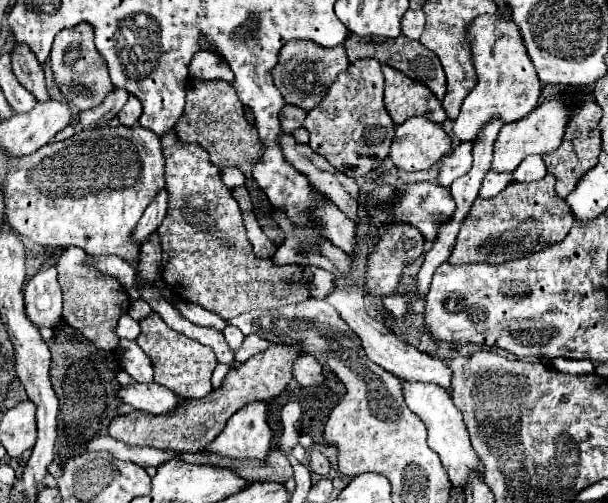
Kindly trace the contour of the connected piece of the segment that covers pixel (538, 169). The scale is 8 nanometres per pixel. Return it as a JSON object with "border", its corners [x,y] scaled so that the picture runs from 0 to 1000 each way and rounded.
{"border":[[[868,310],[849,338],[845,338],[845,358],[849,362],[882,362],[898,346],[895,318],[888,310]]]}

